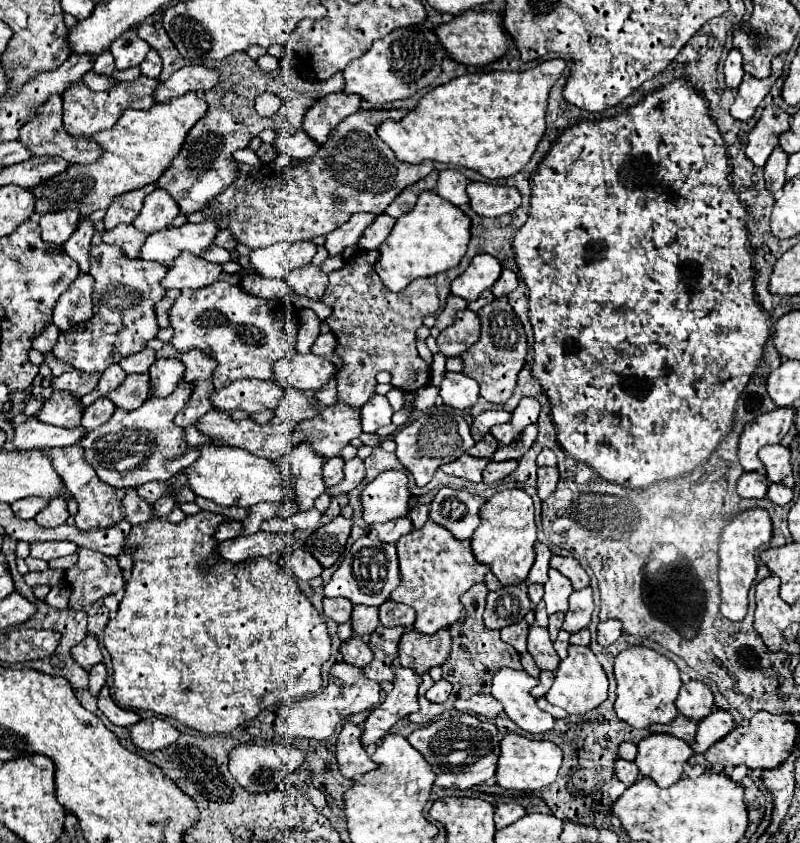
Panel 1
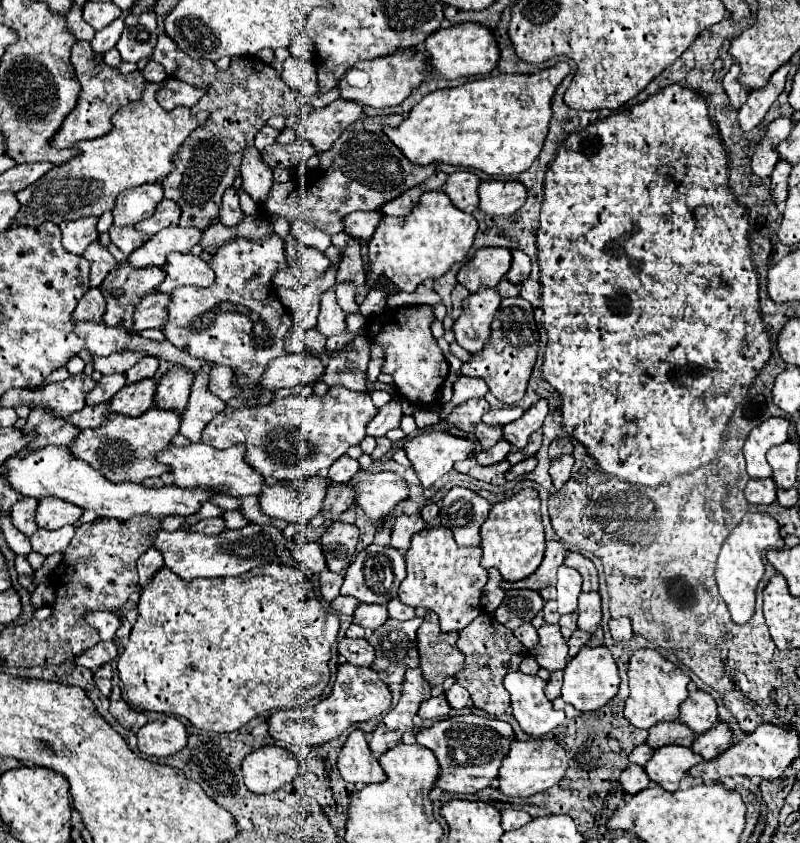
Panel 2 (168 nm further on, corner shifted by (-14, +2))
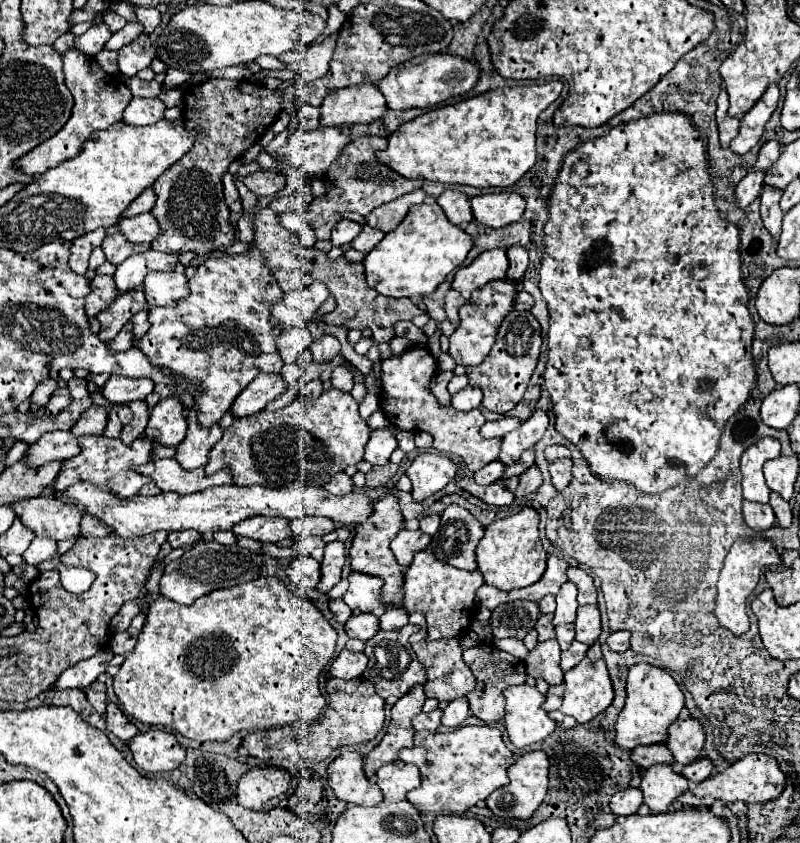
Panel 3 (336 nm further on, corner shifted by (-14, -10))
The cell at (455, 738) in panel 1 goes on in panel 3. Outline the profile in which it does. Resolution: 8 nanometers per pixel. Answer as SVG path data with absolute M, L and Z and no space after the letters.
M464 726L454 732L416 732L414 746L404 748L400 760L416 764L422 772L420 788L408 792L408 800L420 812L464 814L462 810L486 800L490 792L508 782L506 768L514 762L514 754L506 748L502 732L496 726Z

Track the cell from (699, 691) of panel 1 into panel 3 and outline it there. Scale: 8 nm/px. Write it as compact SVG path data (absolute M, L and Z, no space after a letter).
M678 718L674 724L670 724L668 734L670 736L666 740L666 746L674 754L674 764L686 766L700 758L700 752L706 742L706 732L704 724L698 718Z

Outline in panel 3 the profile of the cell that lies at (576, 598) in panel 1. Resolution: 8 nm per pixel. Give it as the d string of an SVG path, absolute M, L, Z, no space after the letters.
M580 606L576 618L576 640L592 646L600 636L600 612L598 606Z

